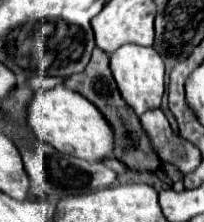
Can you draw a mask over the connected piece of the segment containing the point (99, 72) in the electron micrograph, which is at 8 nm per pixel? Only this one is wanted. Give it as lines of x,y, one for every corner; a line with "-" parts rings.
96,48
90,64
86,66
86,70
66,78
64,86
70,88
70,90
80,92
84,98
88,98
106,116
106,120
114,128
114,136
116,136
116,146
114,146
114,152
112,152
114,158
122,160
126,166
130,166
134,170
150,170
150,172
154,172
160,166
160,160
154,154
154,150
150,148
148,136
144,136
144,132
142,132
142,128
138,124
138,116
134,116
134,112
130,112
130,108
126,108
124,100
122,100
122,96
120,96
120,92
116,88
116,82
112,78
108,62
110,62
108,54
102,52
100,48

